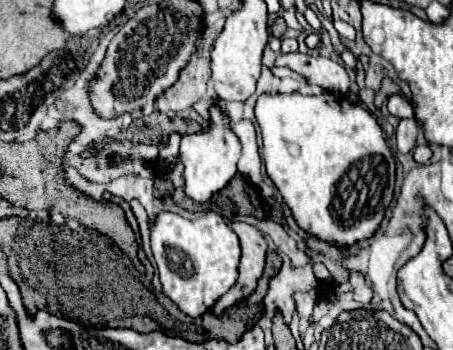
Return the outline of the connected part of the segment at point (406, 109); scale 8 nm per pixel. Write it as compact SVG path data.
M399 94L389 96L387 108L389 108L389 112L391 112L393 116L397 116L397 118L413 118L413 116L415 116L413 106L411 106L403 96L399 96Z

